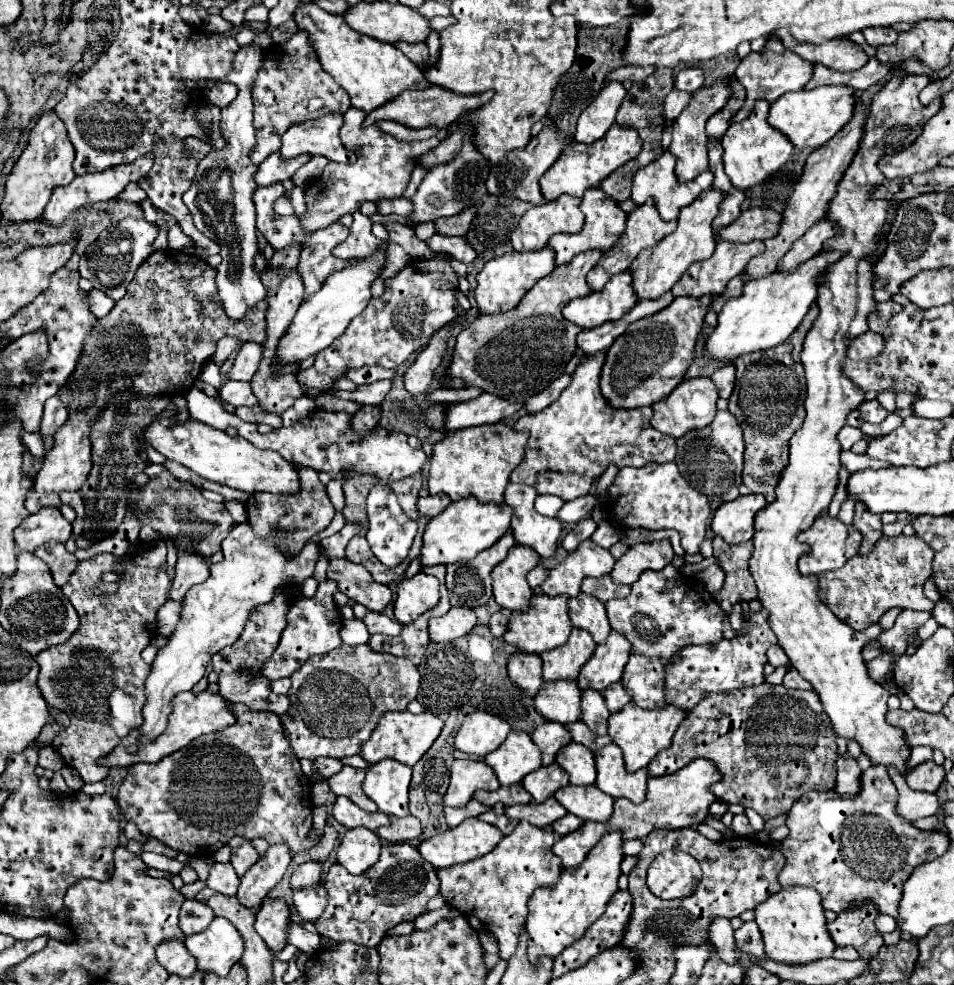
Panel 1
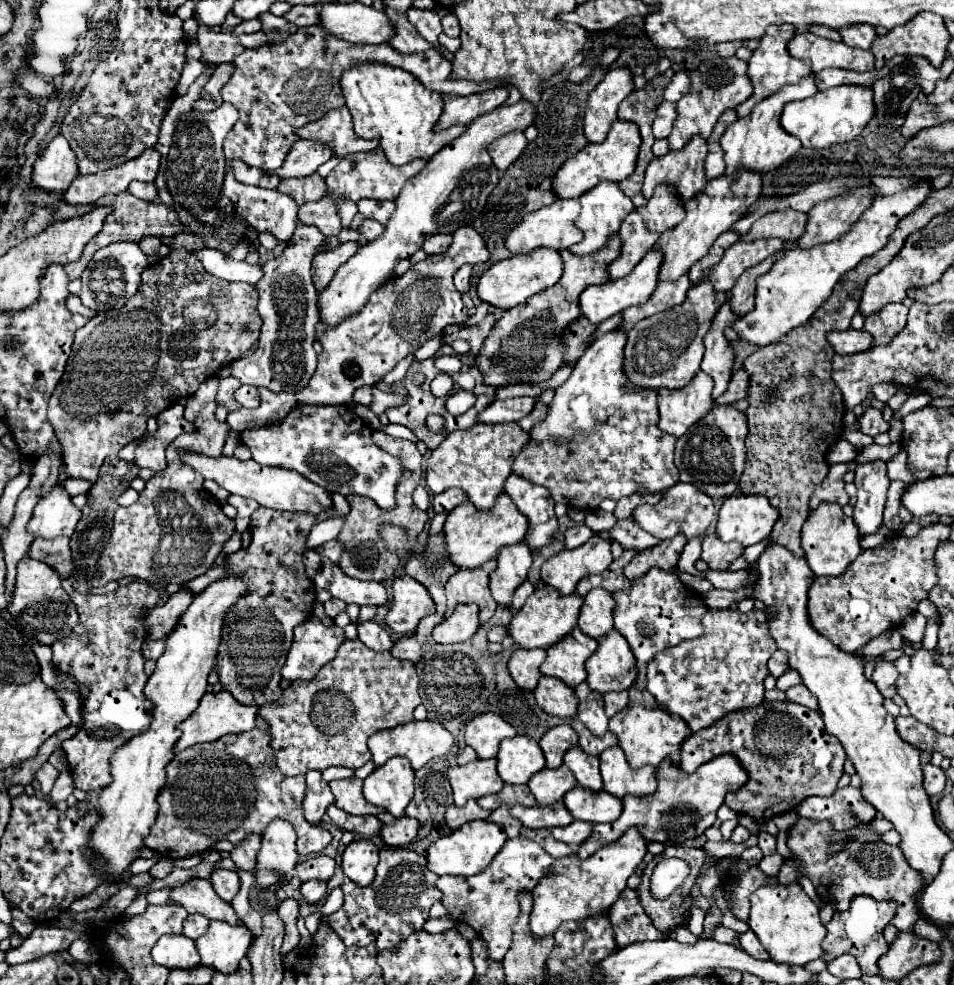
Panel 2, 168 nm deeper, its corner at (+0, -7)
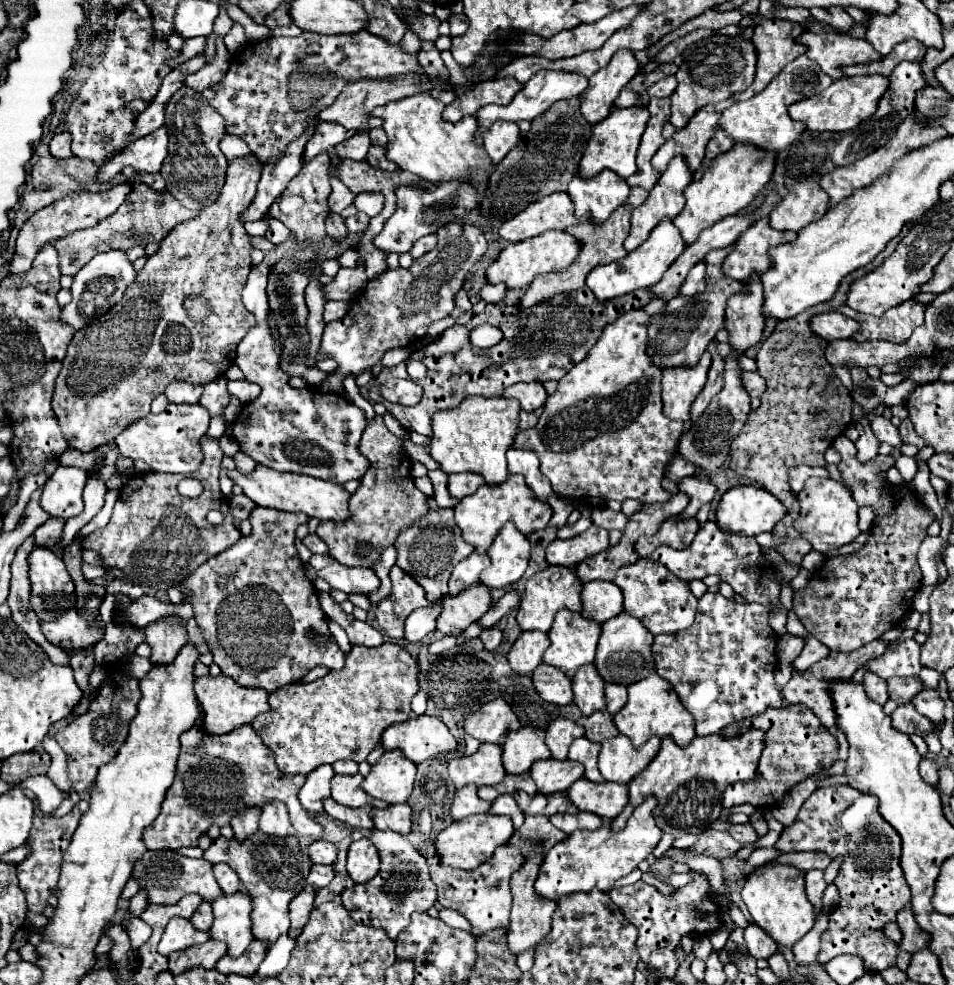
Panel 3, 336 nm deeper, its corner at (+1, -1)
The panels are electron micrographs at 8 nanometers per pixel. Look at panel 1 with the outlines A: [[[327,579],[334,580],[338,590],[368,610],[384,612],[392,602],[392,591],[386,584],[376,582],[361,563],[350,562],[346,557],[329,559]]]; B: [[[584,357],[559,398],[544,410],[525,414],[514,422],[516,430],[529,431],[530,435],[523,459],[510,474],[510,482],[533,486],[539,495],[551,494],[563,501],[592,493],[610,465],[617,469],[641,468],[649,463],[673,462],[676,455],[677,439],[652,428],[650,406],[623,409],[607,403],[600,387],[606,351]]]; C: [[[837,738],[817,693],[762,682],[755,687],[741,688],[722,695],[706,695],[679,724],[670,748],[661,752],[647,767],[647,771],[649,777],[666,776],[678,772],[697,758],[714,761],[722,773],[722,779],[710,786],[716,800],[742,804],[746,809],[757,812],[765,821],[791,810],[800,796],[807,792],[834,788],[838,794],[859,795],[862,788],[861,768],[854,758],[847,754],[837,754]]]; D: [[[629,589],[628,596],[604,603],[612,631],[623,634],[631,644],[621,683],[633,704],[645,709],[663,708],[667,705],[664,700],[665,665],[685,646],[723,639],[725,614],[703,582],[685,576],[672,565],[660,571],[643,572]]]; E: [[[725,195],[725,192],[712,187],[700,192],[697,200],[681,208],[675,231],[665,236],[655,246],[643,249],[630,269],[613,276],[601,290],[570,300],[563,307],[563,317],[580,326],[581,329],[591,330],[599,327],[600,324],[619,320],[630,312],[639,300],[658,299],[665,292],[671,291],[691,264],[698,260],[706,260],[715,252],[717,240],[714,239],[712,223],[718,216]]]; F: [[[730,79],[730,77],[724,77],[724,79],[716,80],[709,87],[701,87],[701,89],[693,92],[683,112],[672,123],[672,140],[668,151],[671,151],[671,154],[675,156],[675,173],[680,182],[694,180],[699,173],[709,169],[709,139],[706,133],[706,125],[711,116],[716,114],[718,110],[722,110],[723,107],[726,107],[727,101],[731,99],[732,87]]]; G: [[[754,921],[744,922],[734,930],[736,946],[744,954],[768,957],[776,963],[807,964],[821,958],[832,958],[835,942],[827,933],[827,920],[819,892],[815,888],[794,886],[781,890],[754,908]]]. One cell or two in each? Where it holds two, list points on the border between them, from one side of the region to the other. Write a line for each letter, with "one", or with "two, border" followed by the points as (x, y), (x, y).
A: one
B: one
C: two, border (838, 755), (835, 761), (836, 776), (834, 787)
D: one
E: two, border (630, 269), (631, 284), (635, 295), (639, 299)
F: one
G: two, border (754, 920), (761, 934), (766, 956)

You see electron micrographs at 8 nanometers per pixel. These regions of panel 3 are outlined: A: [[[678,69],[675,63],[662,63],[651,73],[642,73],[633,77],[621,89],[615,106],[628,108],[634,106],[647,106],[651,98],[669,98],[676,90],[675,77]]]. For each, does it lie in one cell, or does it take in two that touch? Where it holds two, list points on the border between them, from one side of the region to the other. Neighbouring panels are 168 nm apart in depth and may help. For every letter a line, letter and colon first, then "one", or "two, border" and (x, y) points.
A: two, border (674, 75), (664, 76), (654, 82), (647, 89), (647, 95), (650, 98)

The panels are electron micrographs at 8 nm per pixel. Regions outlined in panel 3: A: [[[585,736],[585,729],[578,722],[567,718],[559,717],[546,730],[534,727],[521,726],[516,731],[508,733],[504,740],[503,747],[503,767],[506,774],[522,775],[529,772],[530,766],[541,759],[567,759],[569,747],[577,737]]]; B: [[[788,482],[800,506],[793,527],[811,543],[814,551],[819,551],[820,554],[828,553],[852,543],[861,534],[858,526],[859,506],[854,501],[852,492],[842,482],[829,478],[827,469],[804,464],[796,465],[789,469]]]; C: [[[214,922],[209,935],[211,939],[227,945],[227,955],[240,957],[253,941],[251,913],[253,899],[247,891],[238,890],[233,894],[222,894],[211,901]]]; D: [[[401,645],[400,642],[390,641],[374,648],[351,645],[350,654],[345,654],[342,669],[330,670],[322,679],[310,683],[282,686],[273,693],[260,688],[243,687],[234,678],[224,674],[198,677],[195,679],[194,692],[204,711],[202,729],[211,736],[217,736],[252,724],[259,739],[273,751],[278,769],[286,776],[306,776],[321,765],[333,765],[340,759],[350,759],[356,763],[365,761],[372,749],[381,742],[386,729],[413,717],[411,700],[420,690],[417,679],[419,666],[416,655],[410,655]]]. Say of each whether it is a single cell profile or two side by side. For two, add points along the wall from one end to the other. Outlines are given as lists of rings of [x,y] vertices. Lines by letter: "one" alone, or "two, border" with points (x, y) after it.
A: two, border (545, 730), (544, 742), (551, 757)
B: two, border (828, 478), (810, 476), (802, 485), (801, 490), (795, 494)
C: one
D: two, border (270, 693), (268, 695), (268, 708), (258, 714), (251, 721), (252, 723)

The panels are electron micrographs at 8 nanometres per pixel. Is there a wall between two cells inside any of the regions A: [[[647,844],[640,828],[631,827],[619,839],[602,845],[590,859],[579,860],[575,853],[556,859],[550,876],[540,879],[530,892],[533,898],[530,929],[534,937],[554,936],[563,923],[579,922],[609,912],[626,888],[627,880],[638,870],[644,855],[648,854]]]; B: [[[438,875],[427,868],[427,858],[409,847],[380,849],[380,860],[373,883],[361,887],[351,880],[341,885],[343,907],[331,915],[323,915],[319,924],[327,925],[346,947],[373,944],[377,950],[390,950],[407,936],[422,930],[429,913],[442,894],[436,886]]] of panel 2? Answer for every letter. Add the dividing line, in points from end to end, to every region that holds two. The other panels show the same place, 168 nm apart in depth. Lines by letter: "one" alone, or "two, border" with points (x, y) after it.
A: one
B: one

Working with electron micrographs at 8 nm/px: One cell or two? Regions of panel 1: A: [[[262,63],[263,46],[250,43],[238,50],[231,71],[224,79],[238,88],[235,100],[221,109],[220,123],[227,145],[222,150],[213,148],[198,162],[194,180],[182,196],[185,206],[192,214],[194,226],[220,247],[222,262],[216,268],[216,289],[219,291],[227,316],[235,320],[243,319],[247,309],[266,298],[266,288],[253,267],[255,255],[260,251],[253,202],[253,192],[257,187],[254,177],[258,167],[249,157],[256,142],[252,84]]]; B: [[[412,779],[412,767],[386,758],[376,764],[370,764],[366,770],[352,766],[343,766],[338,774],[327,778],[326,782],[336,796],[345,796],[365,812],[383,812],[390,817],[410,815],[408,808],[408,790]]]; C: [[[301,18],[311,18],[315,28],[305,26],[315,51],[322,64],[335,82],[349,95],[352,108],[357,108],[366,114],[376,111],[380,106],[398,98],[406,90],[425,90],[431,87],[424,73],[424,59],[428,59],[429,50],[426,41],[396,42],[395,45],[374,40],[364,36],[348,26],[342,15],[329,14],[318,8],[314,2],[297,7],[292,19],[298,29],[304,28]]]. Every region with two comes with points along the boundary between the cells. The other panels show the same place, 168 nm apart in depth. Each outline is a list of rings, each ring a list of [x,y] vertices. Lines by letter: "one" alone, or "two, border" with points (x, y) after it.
A: one
B: two, border (366, 770), (361, 782), (361, 788), (377, 806), (378, 810)
C: two, border (394, 45), (395, 48), (422, 68)

